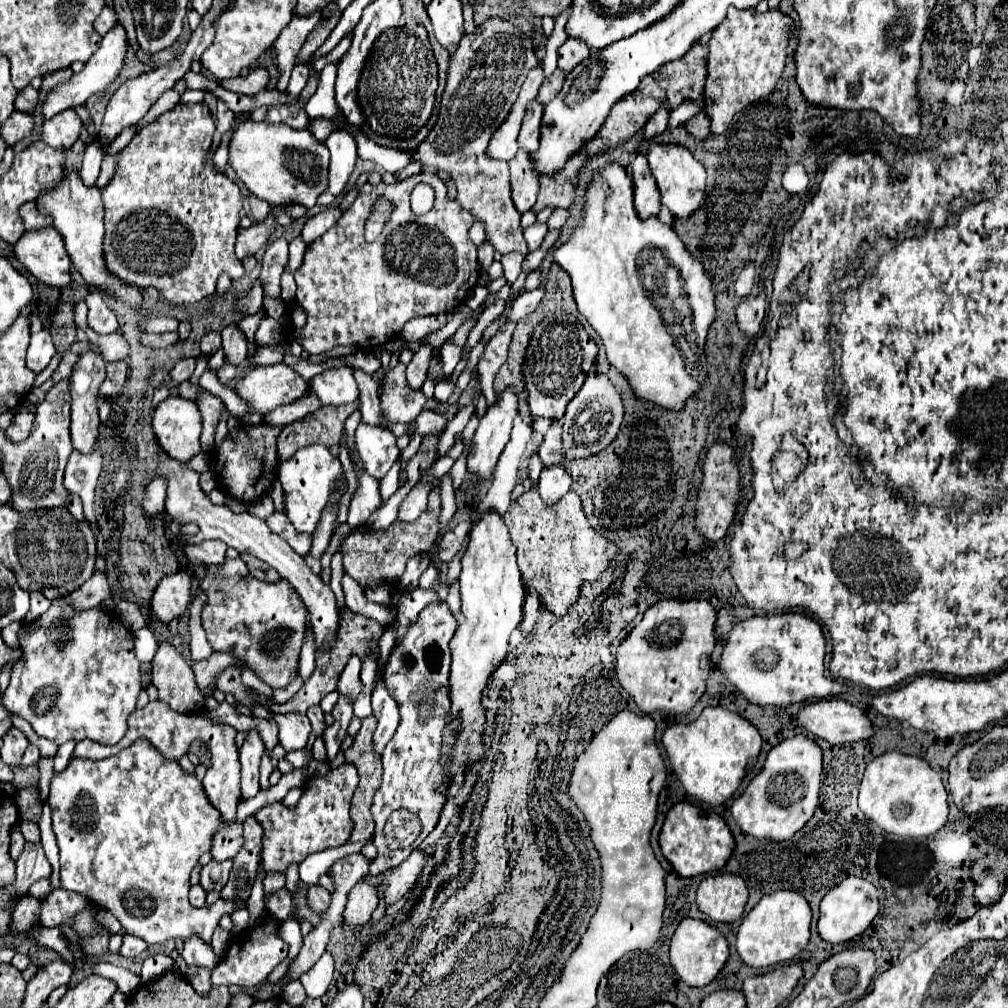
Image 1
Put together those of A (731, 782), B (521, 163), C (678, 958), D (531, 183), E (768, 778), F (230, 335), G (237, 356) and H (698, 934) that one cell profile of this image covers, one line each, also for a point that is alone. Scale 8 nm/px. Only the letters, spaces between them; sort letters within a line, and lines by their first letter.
A
B D
C H
E
F G

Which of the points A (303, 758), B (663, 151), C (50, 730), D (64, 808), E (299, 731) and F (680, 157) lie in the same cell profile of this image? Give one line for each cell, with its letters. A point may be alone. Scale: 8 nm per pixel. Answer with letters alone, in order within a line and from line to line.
A
B F
C
D
E

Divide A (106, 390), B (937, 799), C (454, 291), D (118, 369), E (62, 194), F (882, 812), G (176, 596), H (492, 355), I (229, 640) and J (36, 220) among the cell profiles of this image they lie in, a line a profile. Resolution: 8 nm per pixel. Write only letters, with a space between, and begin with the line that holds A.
A D
B F
C
E
G
H
I
J

